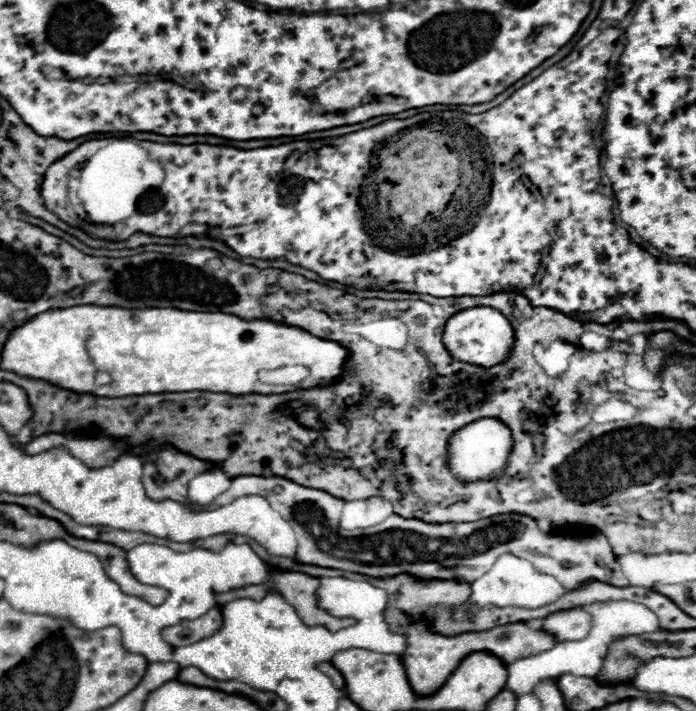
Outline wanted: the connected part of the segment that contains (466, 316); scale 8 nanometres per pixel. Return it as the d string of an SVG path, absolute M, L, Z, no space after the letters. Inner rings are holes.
M468 308L454 314L446 322L442 340L454 360L476 364L482 368L492 368L508 360L508 350L512 350L512 344L516 342L512 324L508 324L506 316L494 308Z

